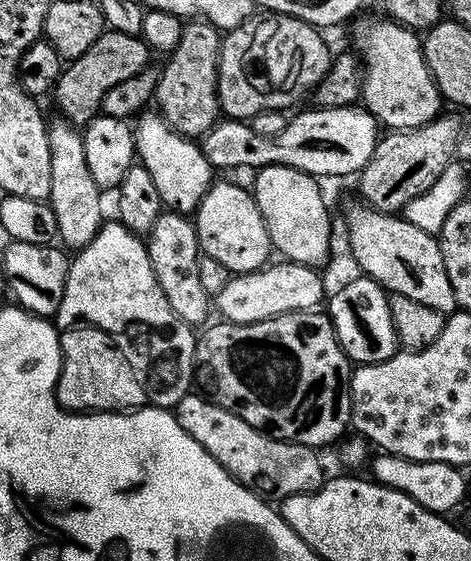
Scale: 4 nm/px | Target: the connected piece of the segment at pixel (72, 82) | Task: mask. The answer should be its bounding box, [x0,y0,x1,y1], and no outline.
[53,30,149,126]

